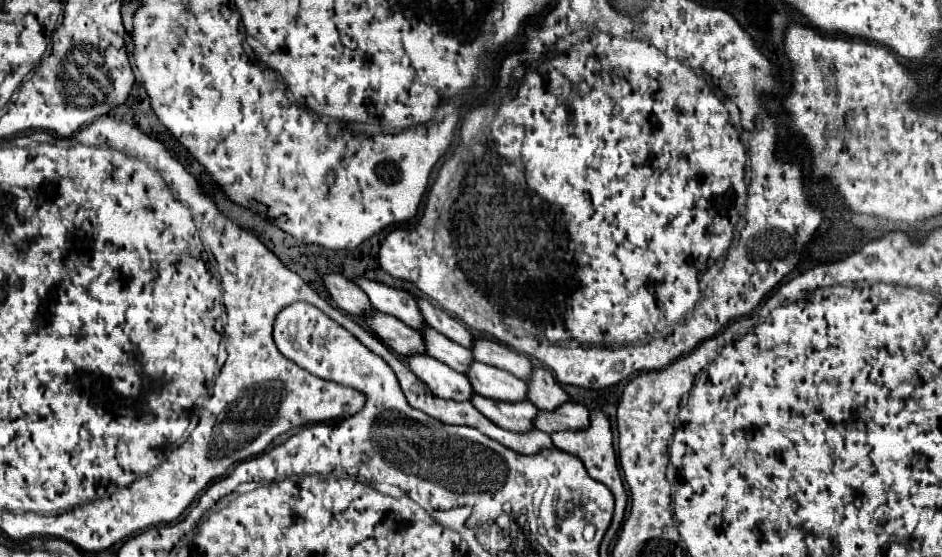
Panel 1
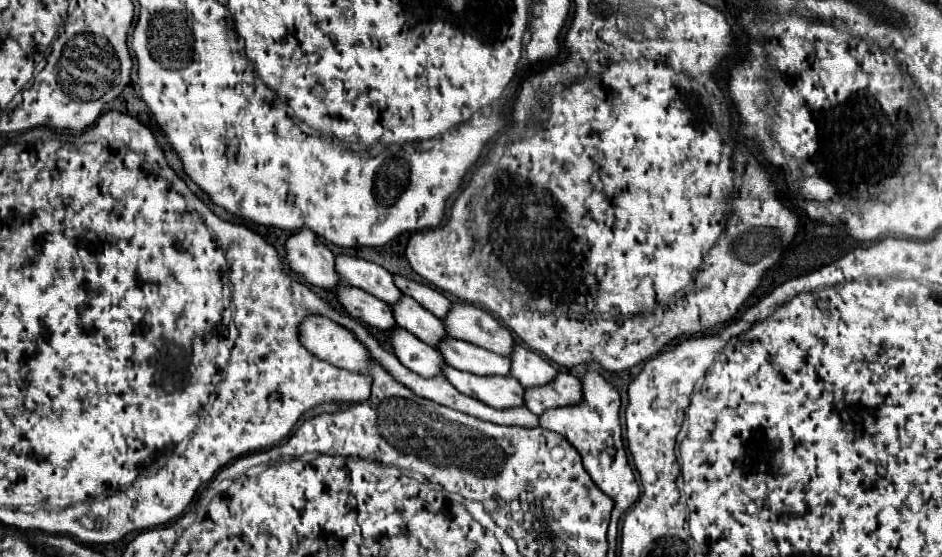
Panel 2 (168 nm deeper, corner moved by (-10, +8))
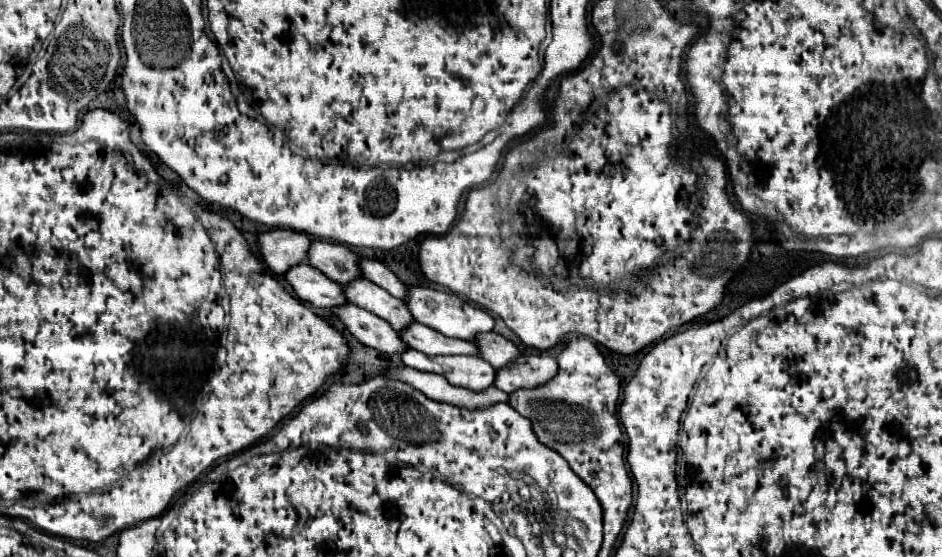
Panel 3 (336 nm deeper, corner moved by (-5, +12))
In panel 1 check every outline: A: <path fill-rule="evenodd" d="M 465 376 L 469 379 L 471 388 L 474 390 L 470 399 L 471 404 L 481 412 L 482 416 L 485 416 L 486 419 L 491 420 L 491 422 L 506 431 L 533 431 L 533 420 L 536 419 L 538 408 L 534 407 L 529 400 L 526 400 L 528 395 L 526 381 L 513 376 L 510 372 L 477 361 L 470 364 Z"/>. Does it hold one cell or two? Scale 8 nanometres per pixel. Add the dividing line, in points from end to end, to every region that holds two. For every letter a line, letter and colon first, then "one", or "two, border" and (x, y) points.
A: two, border (474, 393), (510, 402), (525, 399)

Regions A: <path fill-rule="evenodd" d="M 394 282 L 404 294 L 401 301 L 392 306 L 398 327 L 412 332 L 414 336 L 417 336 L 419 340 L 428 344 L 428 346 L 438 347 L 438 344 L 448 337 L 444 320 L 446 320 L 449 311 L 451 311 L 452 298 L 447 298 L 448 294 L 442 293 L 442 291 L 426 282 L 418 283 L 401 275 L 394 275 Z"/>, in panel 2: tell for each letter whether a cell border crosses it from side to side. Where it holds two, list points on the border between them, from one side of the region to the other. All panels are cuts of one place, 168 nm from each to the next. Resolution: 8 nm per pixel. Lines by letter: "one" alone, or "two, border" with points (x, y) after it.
A: two, border (404, 295), (410, 296), (428, 311), (443, 320)

